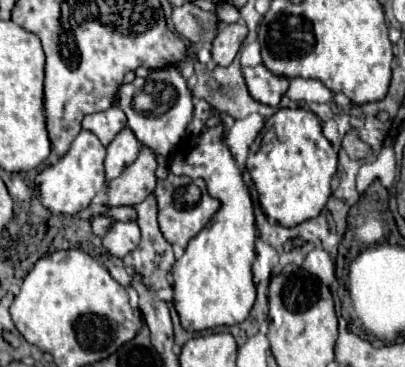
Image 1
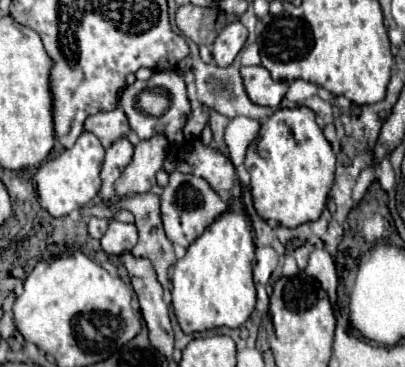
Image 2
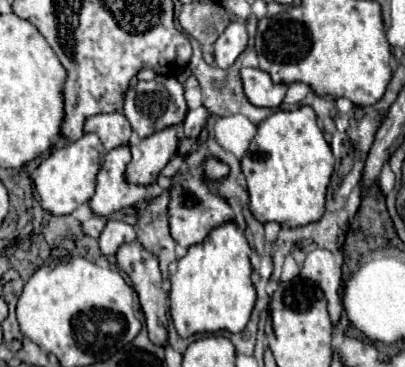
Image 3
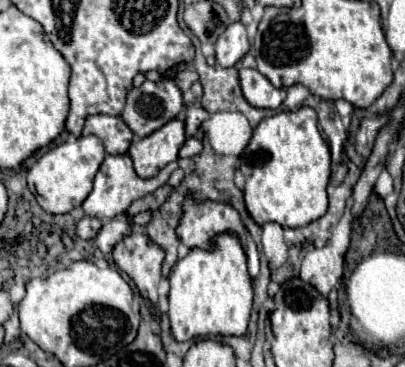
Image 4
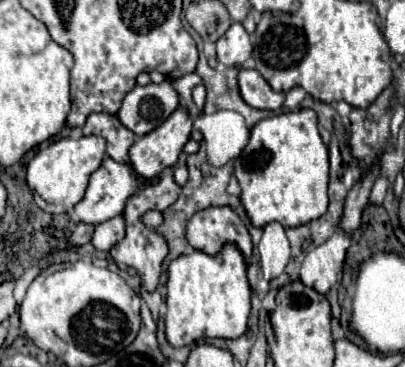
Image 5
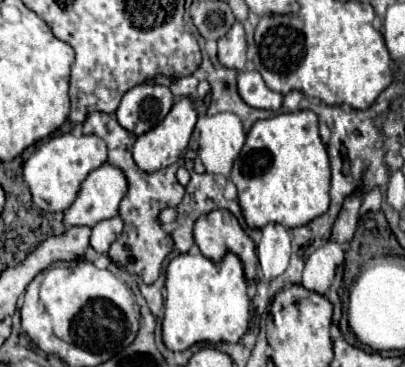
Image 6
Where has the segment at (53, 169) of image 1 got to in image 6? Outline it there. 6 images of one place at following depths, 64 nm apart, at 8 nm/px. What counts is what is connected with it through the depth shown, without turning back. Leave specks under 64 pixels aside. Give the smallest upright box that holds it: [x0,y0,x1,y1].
[24,132,106,212]

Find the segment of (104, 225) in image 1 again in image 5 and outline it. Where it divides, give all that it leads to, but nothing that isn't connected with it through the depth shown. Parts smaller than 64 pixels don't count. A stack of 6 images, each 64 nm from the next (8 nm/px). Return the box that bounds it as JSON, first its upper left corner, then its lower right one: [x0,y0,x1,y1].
[70,224,94,246]

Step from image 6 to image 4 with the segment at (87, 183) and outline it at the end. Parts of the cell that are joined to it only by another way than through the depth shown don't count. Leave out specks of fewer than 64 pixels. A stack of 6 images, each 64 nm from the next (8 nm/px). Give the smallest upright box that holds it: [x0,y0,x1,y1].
[80,154,178,220]

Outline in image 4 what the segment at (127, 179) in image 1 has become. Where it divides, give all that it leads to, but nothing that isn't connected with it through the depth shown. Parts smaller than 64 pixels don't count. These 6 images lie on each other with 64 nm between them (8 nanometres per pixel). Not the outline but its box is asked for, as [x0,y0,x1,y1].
[128,118,186,178]

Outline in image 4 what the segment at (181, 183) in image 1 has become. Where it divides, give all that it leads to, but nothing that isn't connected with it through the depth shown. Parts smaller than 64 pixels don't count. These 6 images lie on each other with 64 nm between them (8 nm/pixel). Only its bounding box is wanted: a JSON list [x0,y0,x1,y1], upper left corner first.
[178,198,246,250]

